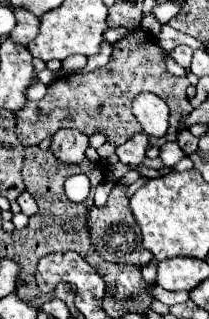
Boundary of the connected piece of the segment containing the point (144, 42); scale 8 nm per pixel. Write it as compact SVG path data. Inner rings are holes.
M132 31L128 37L114 43L112 59L108 61L108 65L94 69L90 73L60 77L56 83L48 85L48 93L44 95L44 99L28 101L26 109L22 109L22 113L18 113L16 117L16 135L28 147L42 143L44 139L52 137L58 129L76 127L88 137L92 133L104 133L108 135L108 143L118 147L126 143L134 133L142 131L142 125L136 121L132 113L132 101L136 95L150 91L164 99L170 107L170 127L166 135L150 137L150 145L160 147L168 141L176 141L180 117L192 111L192 105L186 97L188 85L190 81L186 77L174 77L166 71L162 51L150 33Z

